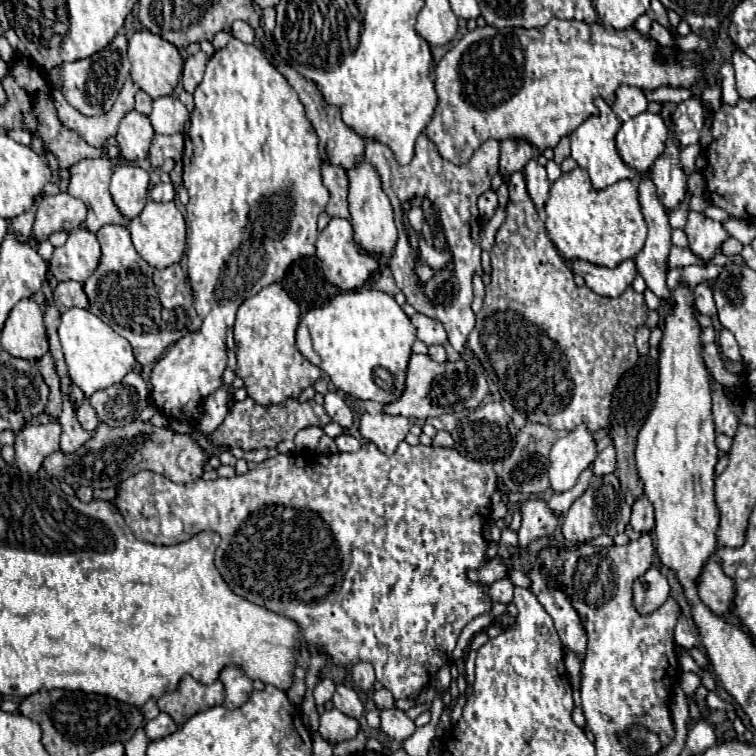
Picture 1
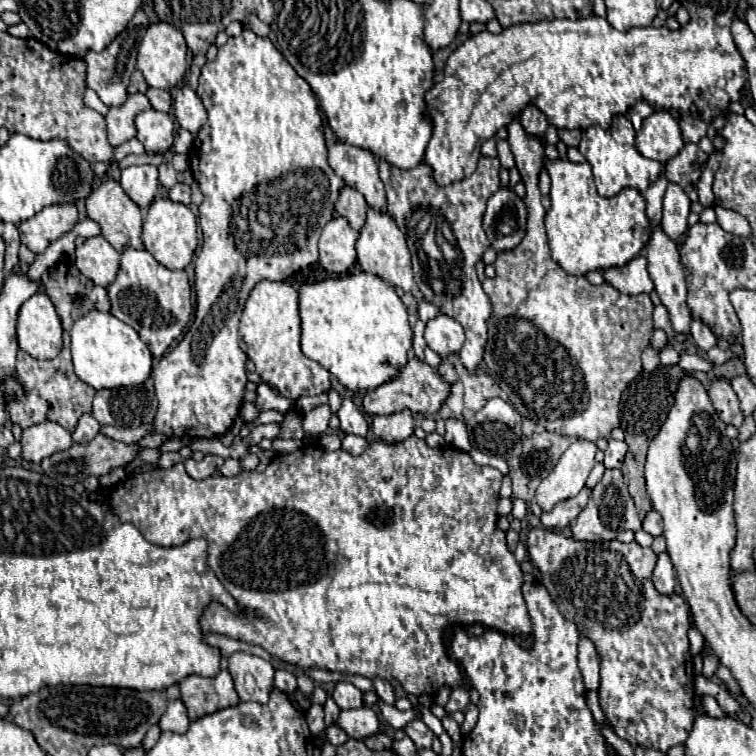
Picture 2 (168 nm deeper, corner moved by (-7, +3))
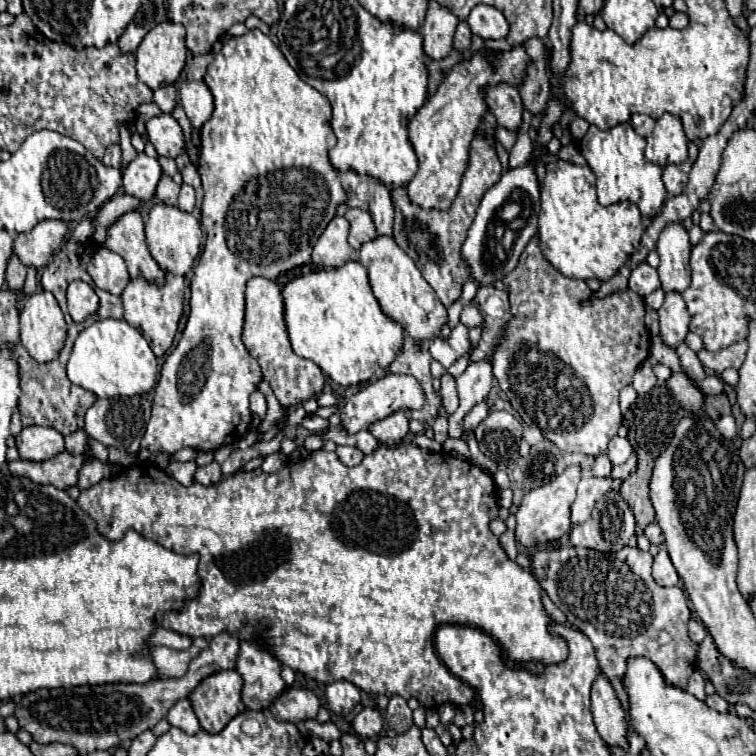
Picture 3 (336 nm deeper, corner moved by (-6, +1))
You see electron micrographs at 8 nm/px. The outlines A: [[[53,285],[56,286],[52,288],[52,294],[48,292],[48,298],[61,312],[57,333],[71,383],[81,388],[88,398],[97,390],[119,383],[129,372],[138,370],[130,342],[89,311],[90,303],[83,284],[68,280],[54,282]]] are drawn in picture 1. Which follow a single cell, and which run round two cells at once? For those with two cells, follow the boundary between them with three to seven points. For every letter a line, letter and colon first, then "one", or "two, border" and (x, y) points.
A: two, border (88, 309), (74, 306), (61, 313)

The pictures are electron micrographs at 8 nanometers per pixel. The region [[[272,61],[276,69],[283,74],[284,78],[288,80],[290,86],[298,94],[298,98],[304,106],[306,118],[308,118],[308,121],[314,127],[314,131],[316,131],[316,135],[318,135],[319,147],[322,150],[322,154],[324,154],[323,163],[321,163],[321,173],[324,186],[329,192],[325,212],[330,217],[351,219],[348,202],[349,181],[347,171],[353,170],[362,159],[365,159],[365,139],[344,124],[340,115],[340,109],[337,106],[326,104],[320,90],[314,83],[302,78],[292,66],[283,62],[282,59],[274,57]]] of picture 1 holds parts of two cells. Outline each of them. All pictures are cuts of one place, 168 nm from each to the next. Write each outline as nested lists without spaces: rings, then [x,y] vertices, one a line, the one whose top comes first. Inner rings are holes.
[[[274,57],[272,61],[276,69],[283,74],[284,78],[288,80],[290,86],[298,94],[298,98],[304,106],[306,118],[308,118],[308,121],[314,127],[314,131],[316,131],[316,135],[318,135],[319,147],[322,150],[322,154],[324,154],[324,158],[328,159],[333,166],[343,167],[345,171],[353,170],[362,159],[365,159],[365,139],[344,124],[340,115],[340,109],[337,106],[326,104],[320,90],[314,83],[302,78],[292,66],[283,62],[282,59]]]
[[[328,159],[321,163],[321,173],[325,188],[329,192],[325,212],[330,217],[351,219],[349,211],[349,181],[347,171],[341,166],[333,166]]]

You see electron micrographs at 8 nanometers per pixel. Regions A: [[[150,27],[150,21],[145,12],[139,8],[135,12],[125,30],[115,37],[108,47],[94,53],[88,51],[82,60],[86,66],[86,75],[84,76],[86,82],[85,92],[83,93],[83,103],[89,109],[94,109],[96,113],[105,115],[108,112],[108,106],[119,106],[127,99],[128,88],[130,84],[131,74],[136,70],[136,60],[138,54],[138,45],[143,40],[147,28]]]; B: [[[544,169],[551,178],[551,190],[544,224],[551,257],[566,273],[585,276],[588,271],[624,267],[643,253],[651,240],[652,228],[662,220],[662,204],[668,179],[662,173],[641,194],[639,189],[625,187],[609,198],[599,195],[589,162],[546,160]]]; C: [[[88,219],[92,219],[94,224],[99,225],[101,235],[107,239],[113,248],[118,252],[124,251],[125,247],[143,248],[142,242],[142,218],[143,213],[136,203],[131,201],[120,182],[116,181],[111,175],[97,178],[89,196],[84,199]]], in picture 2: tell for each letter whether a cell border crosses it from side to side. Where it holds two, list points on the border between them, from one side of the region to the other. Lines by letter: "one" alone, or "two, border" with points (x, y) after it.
A: two, border (86, 88), (90, 88), (107, 106)
B: two, border (642, 193), (645, 202), (645, 212), (652, 226)
C: one

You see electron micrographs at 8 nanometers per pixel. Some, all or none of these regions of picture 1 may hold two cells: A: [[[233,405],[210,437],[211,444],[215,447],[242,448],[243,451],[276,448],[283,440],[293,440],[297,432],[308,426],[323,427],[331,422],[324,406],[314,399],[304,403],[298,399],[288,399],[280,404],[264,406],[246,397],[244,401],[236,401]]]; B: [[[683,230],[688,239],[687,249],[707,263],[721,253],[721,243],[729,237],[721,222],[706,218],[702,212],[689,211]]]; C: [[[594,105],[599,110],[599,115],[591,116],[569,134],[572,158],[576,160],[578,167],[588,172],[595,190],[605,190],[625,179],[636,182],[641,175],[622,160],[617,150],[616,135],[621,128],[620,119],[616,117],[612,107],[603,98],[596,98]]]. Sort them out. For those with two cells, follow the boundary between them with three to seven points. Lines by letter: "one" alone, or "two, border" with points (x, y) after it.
A: one
B: one
C: one

